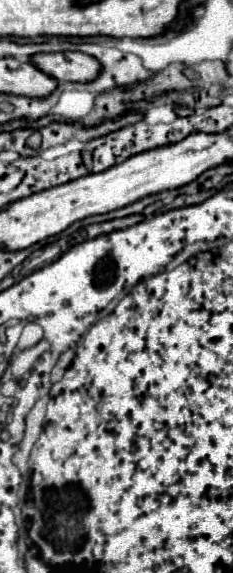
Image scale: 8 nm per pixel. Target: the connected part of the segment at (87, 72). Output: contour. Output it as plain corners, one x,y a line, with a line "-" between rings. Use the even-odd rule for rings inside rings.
41,52
31,62
59,82
89,82
99,74
99,62
83,52

